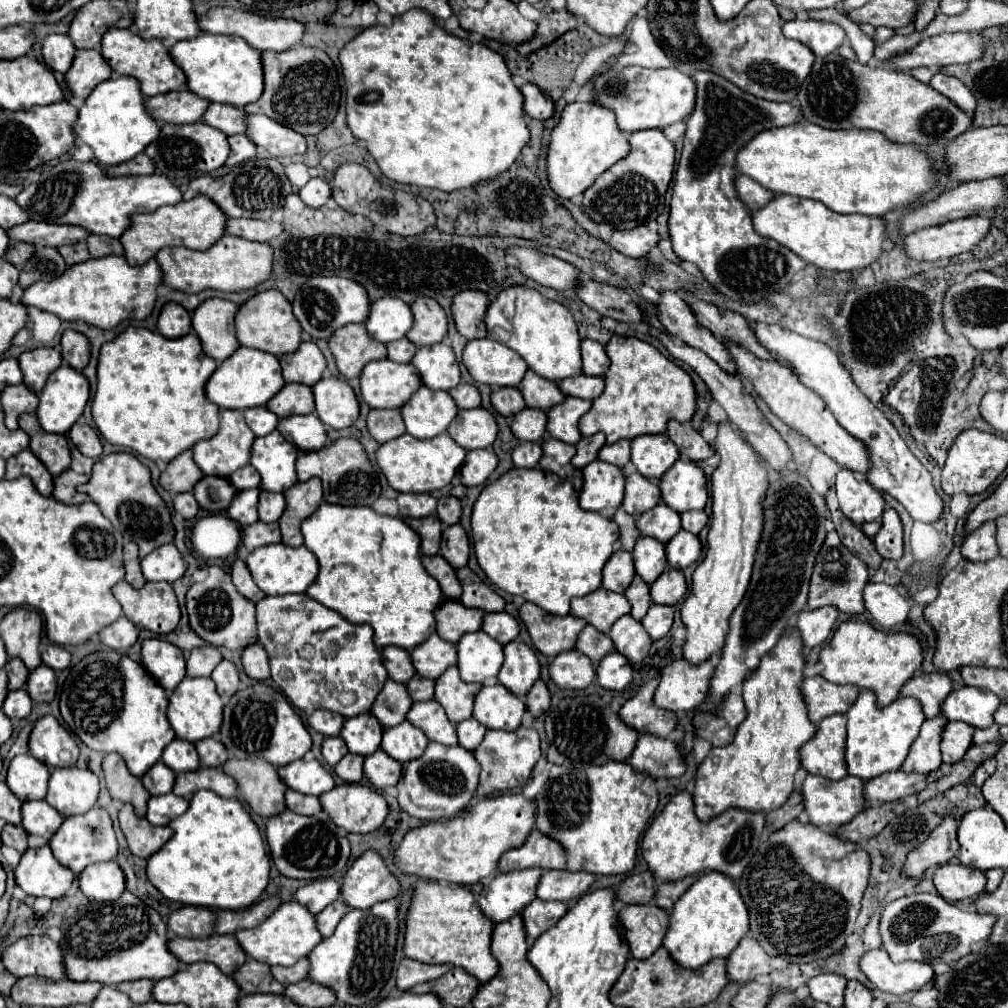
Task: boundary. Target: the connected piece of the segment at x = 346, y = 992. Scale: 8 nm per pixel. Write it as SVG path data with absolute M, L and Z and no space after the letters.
M382 901L376 903L372 909L352 909L348 911L342 921L338 923L336 931L332 937L322 939L310 953L310 973L308 979L312 979L318 985L324 985L336 993L336 1001L346 1005L346 1007L360 1007L372 999L378 997L380 989L388 981L392 973L392 963L394 963L394 947L396 947L396 937L398 937L398 901Z

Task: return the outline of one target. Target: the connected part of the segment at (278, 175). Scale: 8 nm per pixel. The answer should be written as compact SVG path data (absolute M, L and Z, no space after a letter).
M250 159L236 165L224 177L202 175L190 181L182 199L188 201L196 195L210 197L226 217L250 217L250 219L270 219L276 209L284 205L284 199L292 193L292 185L284 175L284 167L276 159Z

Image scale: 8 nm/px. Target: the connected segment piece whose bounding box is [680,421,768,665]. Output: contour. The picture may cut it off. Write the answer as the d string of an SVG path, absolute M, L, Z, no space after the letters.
M722 421L718 425L718 437L710 441L710 445L722 459L712 475L712 523L708 531L708 553L704 563L700 563L700 567L694 571L692 591L680 609L682 623L686 625L686 643L682 647L682 653L684 659L688 659L692 665L706 661L712 653L720 651L724 645L724 637L728 633L728 617L742 601L750 583L752 565L762 535L762 497L766 495L768 489L768 473L764 467L760 467L758 453L748 445L748 441L742 435L738 435L732 429L730 423Z

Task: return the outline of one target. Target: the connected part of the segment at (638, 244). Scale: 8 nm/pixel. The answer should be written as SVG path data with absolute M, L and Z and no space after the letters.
M644 225L628 229L628 231L614 231L612 237L608 239L608 245L612 249L634 259L644 257L656 243L658 243L658 235Z

